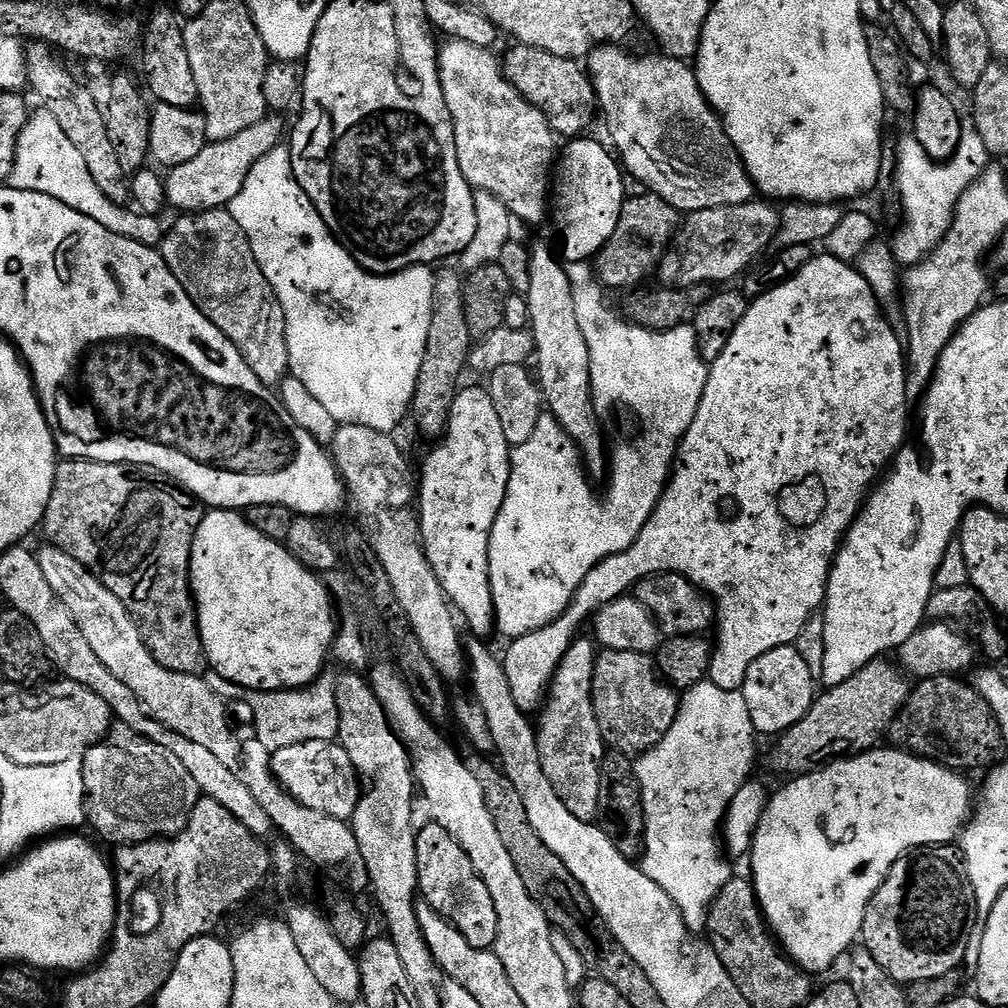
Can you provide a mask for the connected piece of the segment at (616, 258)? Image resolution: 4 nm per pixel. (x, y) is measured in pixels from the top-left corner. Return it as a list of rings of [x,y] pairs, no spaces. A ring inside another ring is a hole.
[[[651,194],[643,195],[629,195],[625,199],[614,234],[594,257],[595,279],[605,289],[632,288],[640,283],[643,285],[643,280],[659,269],[664,253],[669,251],[671,244],[668,243],[671,242],[672,235],[681,231],[681,213],[674,206],[670,206],[670,202]]]

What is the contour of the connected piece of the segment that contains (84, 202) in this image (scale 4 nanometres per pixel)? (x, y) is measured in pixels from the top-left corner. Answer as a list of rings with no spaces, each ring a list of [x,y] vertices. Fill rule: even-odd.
[[[46,110],[39,111],[33,111],[29,115],[28,125],[24,127],[20,140],[16,143],[16,165],[12,168],[11,187],[38,194],[50,194],[50,198],[58,198],[58,202],[66,202],[66,206],[86,214],[86,218],[94,218],[94,222],[106,226],[106,230],[122,238],[130,238],[148,248],[159,249],[166,235],[165,225],[160,225],[161,221],[157,217],[145,216],[131,207],[128,209],[115,204],[100,189],[99,182],[92,177],[92,172],[88,169],[88,160],[80,153],[81,145],[77,141],[66,138],[54,114]]]

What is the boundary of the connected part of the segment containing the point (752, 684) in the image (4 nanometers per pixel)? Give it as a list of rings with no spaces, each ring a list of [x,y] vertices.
[[[789,646],[770,650],[770,654],[762,654],[762,658],[758,658],[758,662],[754,662],[754,666],[750,666],[746,673],[742,691],[746,706],[750,706],[750,718],[757,733],[764,735],[765,732],[766,735],[775,737],[787,728],[793,728],[808,713],[818,695],[814,668],[808,665],[807,658],[798,649],[799,647]]]

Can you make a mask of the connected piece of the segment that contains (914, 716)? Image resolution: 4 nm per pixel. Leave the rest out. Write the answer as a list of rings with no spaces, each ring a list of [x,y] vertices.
[[[935,676],[929,680],[920,680],[909,691],[908,700],[894,718],[890,729],[890,740],[895,747],[915,756],[924,756],[928,760],[937,760],[947,768],[991,769],[1005,759],[1004,736],[990,702],[982,698],[980,691],[964,678],[956,676]]]

